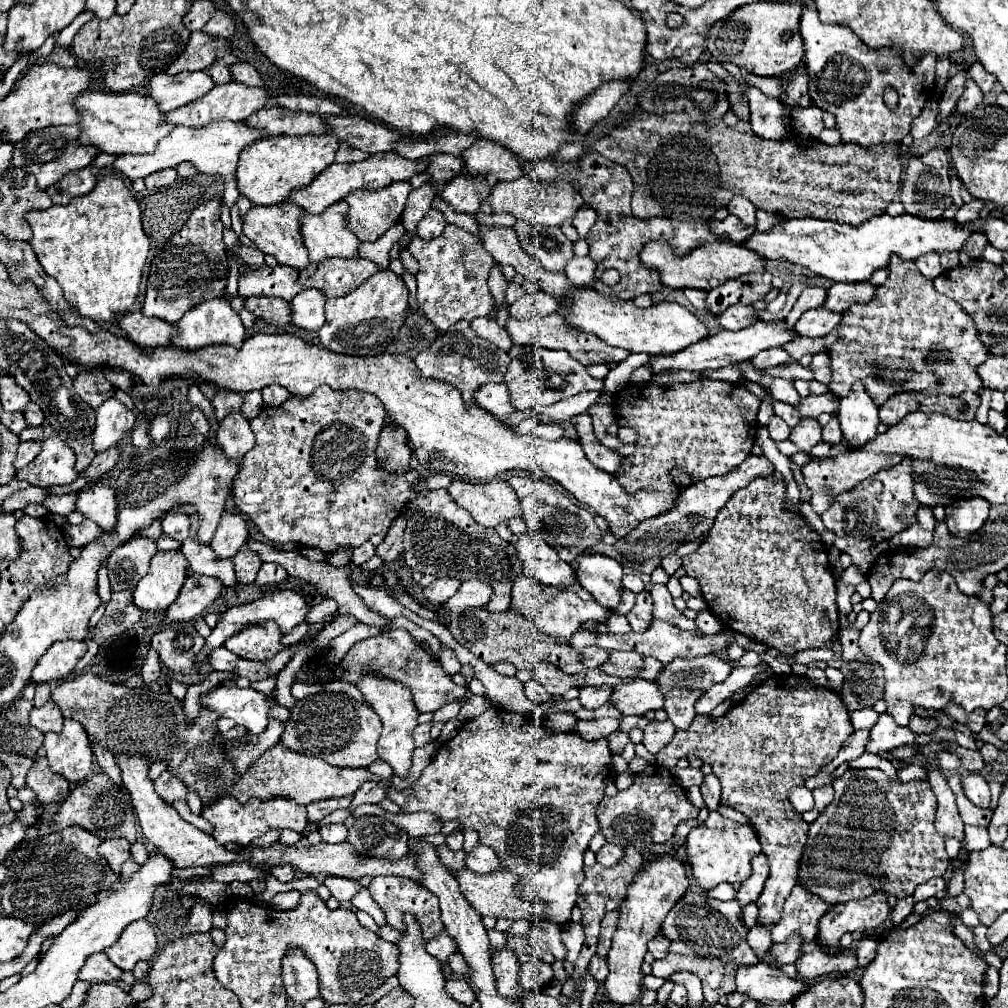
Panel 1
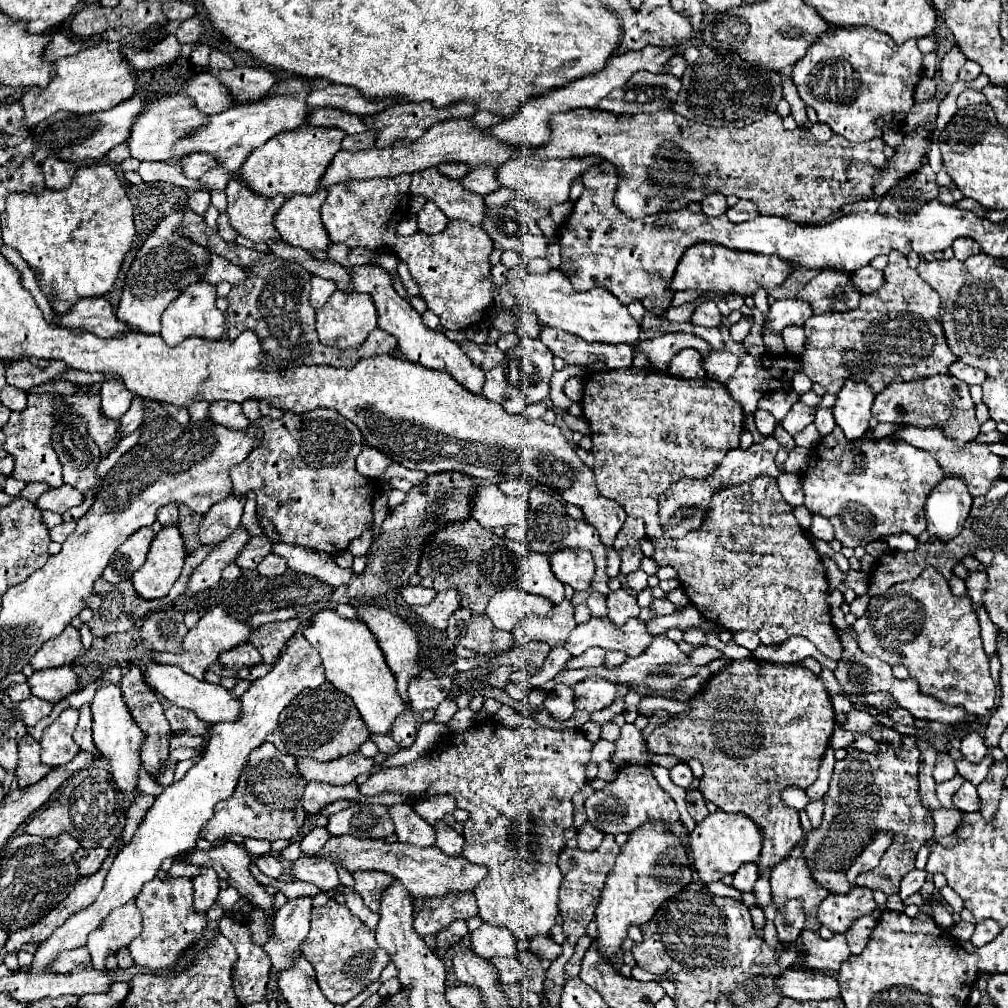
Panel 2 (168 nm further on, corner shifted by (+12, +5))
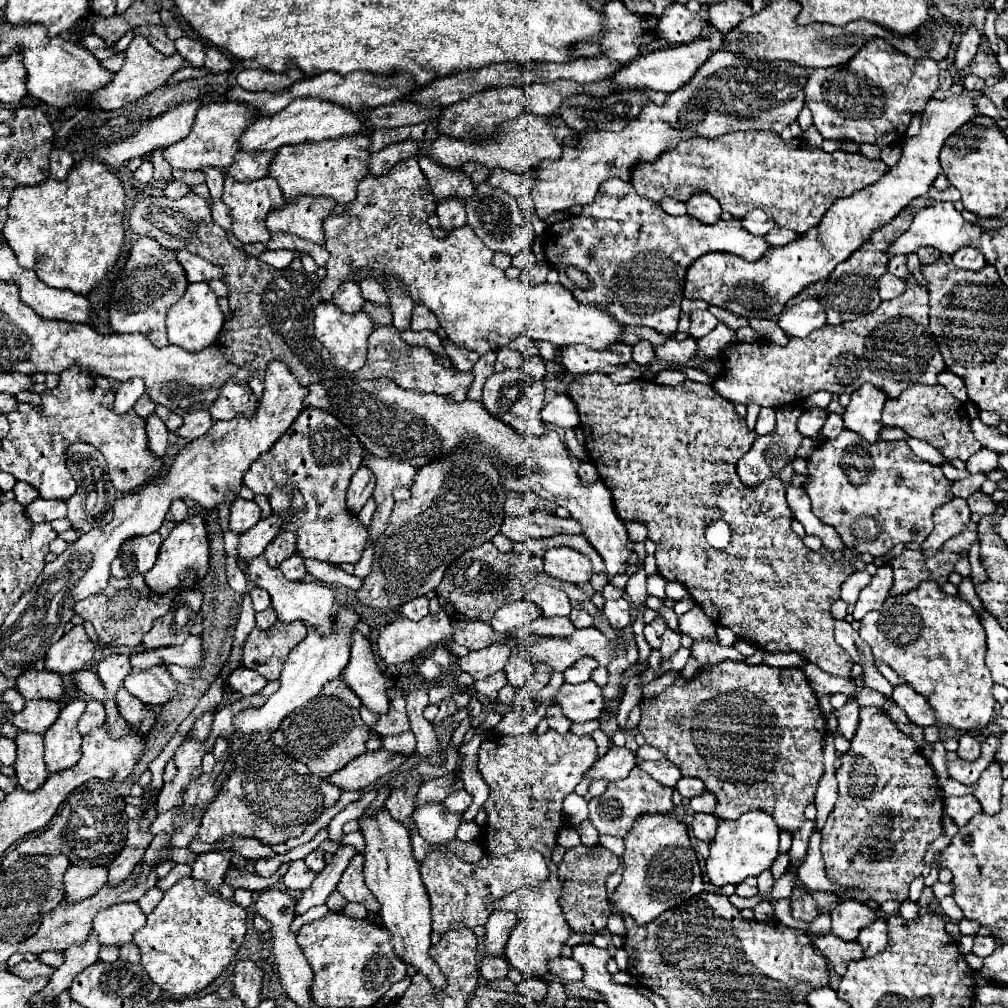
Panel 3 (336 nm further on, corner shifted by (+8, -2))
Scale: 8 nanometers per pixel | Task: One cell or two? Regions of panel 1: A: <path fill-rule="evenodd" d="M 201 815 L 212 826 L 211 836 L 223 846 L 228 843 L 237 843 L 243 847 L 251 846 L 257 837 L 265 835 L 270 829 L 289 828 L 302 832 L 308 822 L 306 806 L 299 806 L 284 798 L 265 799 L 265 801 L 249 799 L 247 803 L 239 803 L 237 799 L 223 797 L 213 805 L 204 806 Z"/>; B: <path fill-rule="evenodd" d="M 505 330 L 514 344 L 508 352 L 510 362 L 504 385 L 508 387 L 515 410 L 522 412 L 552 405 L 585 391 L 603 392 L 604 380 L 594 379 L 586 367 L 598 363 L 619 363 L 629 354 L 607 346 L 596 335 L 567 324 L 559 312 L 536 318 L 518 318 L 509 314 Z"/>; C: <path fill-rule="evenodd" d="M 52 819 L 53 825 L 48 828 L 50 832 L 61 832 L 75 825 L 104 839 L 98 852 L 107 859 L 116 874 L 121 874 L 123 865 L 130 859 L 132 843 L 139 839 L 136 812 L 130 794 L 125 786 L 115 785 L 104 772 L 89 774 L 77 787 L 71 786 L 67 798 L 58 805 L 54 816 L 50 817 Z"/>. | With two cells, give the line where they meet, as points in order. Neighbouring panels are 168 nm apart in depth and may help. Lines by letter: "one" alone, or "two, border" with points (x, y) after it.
A: one
B: two, border (514, 344), (534, 344), (547, 348), (561, 349), (585, 367)
C: two, border (104, 840), (123, 836), (131, 844)

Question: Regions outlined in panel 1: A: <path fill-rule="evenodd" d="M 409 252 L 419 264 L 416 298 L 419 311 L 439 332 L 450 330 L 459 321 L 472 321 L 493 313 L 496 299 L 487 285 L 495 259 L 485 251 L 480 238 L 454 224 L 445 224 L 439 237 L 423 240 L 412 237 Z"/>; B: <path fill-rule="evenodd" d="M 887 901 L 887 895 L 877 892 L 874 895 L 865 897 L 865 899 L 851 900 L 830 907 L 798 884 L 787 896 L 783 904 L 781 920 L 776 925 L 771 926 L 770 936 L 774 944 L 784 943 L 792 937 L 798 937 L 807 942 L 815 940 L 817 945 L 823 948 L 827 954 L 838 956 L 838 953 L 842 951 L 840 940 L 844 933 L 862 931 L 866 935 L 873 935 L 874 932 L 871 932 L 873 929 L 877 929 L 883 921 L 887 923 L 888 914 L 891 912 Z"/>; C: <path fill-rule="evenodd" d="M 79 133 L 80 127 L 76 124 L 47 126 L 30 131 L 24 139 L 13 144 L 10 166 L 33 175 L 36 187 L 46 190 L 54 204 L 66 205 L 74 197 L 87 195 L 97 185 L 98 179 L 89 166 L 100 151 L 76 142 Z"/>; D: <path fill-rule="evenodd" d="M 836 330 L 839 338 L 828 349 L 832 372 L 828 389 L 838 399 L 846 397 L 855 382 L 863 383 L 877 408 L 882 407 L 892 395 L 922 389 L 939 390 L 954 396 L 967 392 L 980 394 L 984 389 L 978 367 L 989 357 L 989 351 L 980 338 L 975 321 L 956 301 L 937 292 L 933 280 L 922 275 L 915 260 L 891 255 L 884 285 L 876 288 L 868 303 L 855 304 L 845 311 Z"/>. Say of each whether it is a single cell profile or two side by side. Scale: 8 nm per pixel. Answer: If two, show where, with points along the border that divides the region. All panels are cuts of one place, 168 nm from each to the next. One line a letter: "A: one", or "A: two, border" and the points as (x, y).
A: one
B: two, border (830, 907), (818, 919), (815, 939)
C: two, border (88, 166), (67, 172), (53, 182), (46, 190)
D: one

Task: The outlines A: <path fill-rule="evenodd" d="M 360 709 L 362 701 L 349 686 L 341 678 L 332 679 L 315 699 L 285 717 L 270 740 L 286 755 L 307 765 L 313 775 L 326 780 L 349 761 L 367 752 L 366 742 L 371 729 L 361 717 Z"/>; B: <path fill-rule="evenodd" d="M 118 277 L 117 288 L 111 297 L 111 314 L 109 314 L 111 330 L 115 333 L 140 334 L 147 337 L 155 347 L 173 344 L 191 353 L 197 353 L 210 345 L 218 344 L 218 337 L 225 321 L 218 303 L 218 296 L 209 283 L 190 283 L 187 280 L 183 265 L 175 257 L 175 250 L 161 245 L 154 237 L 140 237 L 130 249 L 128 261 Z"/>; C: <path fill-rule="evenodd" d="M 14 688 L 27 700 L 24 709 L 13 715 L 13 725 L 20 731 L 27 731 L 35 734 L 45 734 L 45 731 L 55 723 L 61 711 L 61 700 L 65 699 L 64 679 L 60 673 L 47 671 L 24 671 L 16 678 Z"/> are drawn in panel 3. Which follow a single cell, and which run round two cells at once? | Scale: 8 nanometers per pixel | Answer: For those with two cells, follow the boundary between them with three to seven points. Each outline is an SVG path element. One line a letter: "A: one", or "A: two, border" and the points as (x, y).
A: one
B: two, border (190, 283), (184, 293), (165, 313), (166, 336), (169, 344)
C: two, border (27, 700), (44, 698), (58, 702)

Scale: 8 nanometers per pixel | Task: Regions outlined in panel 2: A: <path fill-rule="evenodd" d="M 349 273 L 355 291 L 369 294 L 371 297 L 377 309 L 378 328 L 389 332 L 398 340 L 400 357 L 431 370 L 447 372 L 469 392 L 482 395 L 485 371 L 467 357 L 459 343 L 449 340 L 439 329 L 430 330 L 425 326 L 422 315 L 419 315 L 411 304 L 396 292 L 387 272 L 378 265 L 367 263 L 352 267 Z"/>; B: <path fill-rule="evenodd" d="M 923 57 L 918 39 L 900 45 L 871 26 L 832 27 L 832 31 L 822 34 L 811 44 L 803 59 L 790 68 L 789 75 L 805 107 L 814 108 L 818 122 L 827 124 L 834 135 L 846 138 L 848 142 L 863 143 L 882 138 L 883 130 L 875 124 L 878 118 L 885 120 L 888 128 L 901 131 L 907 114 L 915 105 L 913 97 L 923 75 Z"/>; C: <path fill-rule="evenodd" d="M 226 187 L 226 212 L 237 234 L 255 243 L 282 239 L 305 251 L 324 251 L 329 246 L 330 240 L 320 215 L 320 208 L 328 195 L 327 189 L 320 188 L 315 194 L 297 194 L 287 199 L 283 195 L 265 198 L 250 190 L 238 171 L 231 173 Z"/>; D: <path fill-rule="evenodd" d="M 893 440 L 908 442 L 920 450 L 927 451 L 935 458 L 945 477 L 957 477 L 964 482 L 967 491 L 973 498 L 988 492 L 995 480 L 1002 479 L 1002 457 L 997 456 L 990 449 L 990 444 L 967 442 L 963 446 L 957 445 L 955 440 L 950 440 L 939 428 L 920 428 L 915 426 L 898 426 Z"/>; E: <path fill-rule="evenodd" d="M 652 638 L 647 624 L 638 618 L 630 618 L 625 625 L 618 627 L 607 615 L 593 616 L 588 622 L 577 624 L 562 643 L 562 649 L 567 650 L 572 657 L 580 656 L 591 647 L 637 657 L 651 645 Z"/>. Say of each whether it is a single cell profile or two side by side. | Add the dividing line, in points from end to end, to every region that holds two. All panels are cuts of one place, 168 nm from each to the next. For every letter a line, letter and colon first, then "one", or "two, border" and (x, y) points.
A: one
B: one
C: two, border (286, 199), (274, 214), (272, 222), (280, 238)
D: one
E: one

